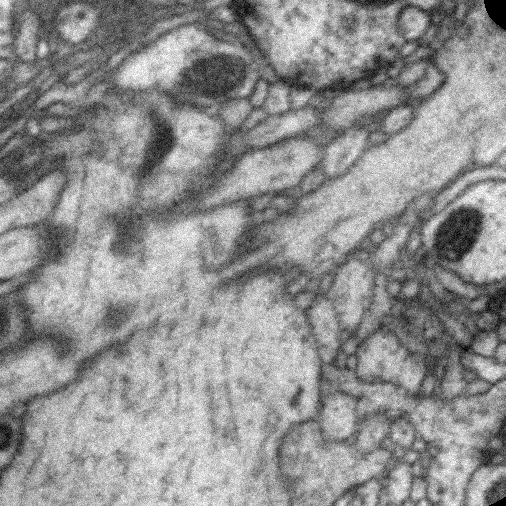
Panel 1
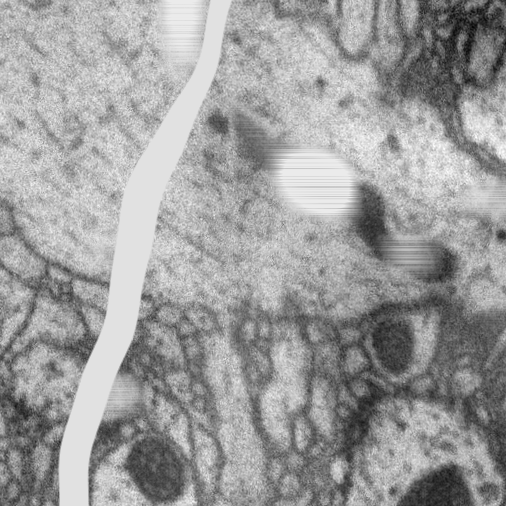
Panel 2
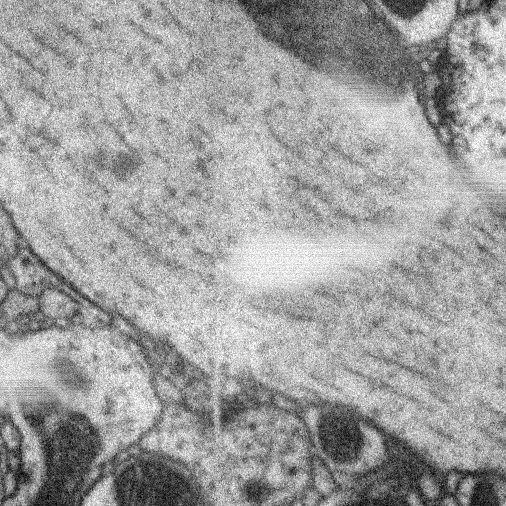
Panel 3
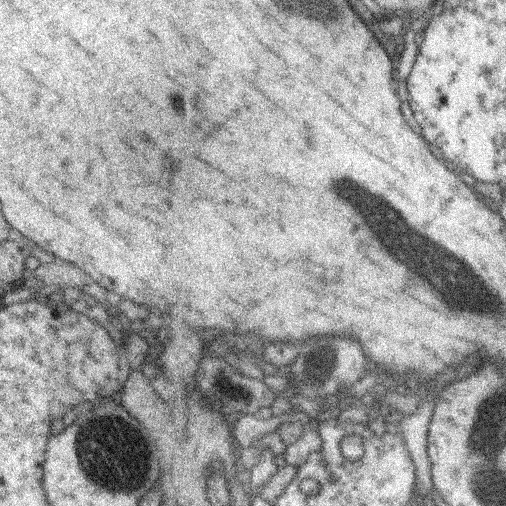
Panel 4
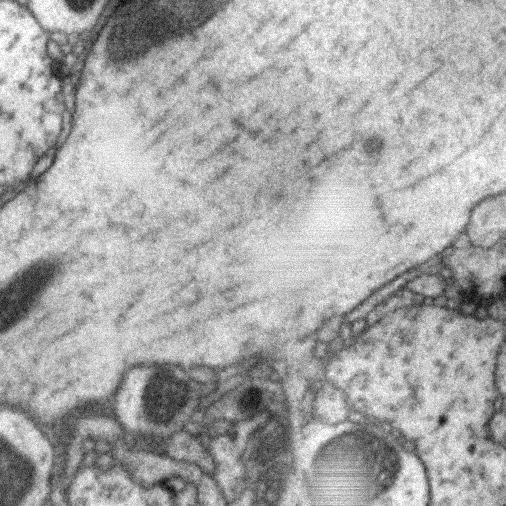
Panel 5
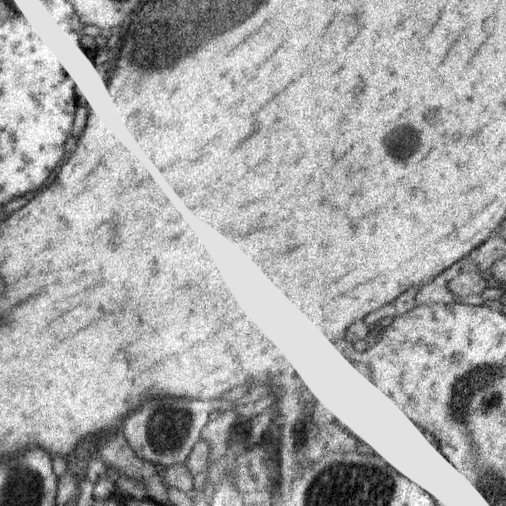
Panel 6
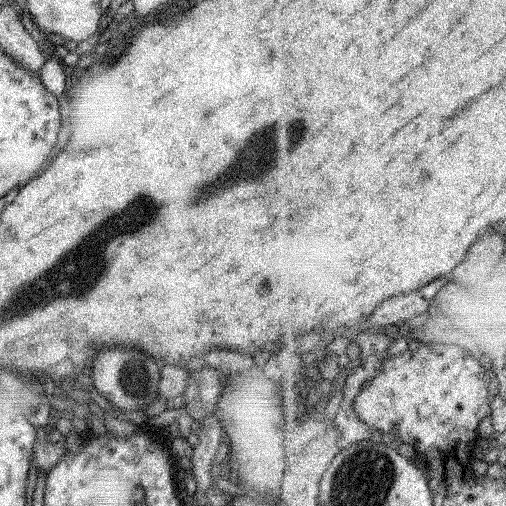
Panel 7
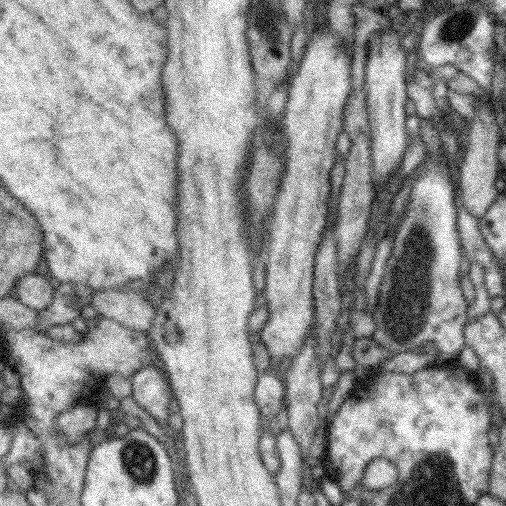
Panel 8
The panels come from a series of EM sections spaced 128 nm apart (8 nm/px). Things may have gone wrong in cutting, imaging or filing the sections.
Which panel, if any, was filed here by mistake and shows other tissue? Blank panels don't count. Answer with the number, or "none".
none

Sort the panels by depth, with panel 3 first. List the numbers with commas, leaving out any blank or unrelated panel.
3, 6, 5, 4, 7, 2, 1, 8

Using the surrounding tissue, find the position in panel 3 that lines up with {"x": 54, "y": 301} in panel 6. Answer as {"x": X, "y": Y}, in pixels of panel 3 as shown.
{"x": 460, "y": 297}

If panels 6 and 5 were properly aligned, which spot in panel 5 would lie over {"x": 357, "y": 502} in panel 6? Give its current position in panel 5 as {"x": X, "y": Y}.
{"x": 367, "y": 478}

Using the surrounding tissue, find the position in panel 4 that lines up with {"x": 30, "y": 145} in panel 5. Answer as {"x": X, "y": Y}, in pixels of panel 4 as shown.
{"x": 439, "y": 132}

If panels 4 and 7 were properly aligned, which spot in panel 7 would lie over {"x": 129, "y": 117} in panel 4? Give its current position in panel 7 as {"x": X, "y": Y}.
{"x": 341, "y": 153}

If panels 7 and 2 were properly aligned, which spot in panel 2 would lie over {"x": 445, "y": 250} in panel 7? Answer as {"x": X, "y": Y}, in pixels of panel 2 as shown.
{"x": 45, "y": 238}

